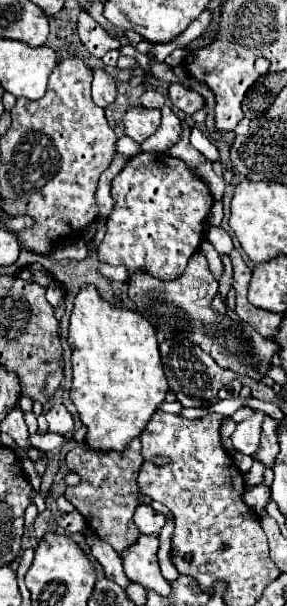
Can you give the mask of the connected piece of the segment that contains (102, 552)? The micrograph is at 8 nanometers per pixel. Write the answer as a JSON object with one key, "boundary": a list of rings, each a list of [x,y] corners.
{"boundary":[[[86,528],[84,534],[94,540],[94,542],[92,542],[92,548],[90,548],[90,554],[102,564],[106,578],[112,580],[112,582],[116,582],[122,590],[126,590],[128,584],[130,584],[130,580],[128,580],[126,574],[124,574],[122,560],[118,558],[118,554],[114,554],[114,550],[110,550],[110,546],[106,546],[100,538],[94,538],[94,534],[90,534],[90,528]]]}

